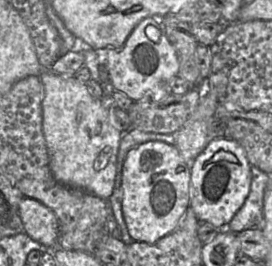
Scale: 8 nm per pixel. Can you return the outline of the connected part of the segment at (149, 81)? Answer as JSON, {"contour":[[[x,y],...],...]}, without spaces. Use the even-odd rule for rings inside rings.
{"contour":[[[164,17],[141,20],[121,47],[106,48],[107,69],[112,87],[124,93],[133,102],[141,99],[163,99],[171,93],[171,80],[178,75],[178,57],[166,36],[161,18]]]}

